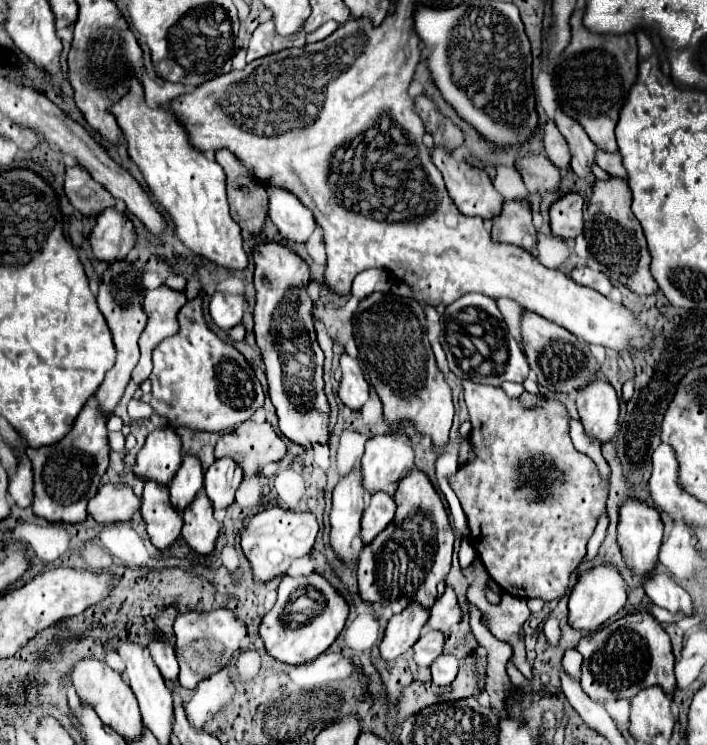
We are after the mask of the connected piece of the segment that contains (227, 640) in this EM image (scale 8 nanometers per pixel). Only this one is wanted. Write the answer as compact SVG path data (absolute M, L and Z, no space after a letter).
M230 609L188 611L176 619L174 635L176 659L180 663L180 685L184 689L194 689L198 681L206 679L212 673L218 673L230 663L232 653L240 647L240 641L246 637L246 625L238 621L234 611Z

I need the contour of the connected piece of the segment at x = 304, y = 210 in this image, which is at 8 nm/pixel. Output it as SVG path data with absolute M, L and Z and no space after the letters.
M268 185L268 197L270 197L270 219L278 227L280 235L284 239L292 241L306 241L314 229L314 215L304 203L296 199L290 191L284 191L282 187Z

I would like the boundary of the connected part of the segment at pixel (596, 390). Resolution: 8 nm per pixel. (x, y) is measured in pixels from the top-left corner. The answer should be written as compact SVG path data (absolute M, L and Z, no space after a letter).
M598 373L576 395L580 421L590 437L602 443L610 441L618 431L618 395L610 383Z

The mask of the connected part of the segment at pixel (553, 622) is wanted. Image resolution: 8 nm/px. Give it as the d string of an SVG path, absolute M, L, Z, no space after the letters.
M548 619L548 621L544 621L542 629L544 629L544 635L546 635L548 645L556 647L556 645L560 643L560 625L558 625L558 619Z

